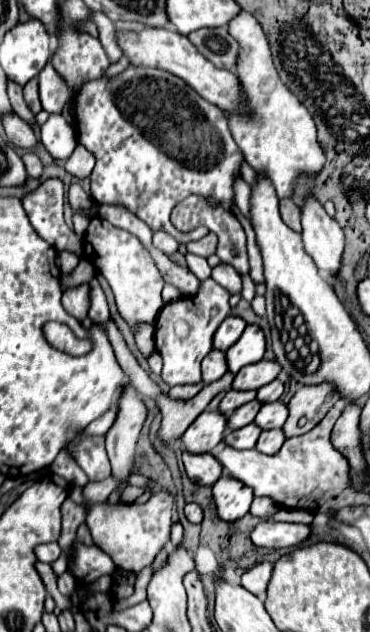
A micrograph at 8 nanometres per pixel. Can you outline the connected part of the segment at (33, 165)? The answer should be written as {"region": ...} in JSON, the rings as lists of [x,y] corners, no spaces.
{"region":[[[32,151],[26,153],[26,155],[22,155],[22,161],[24,161],[26,171],[28,171],[28,175],[30,175],[32,179],[40,179],[40,177],[42,177],[44,165],[42,165],[42,161],[40,161]]]}

